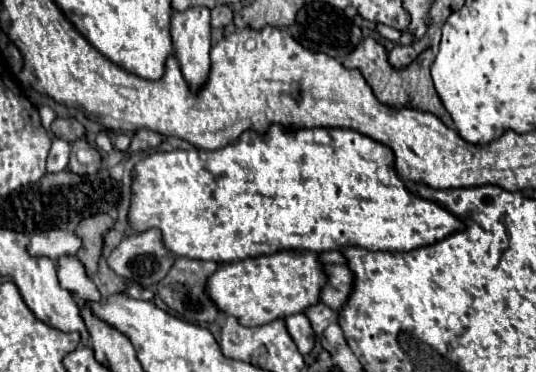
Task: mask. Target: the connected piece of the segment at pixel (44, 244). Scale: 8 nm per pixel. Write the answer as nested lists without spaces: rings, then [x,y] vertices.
[[[65,229],[37,233],[31,237],[29,243],[31,255],[45,255],[53,261],[57,261],[61,255],[75,255],[79,249],[81,249],[81,237]]]

